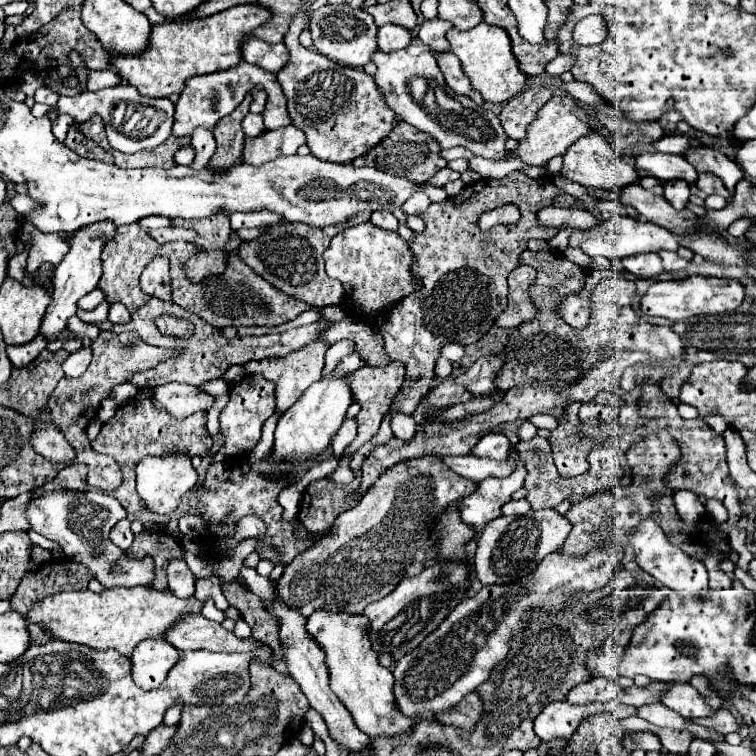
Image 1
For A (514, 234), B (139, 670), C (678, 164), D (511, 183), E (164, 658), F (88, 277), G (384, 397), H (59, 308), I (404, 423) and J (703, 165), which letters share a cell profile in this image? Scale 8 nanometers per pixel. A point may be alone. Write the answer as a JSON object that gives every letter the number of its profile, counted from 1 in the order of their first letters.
{"A":1,"B":2,"C":3,"D":1,"E":2,"F":4,"G":5,"H":4,"I":6,"J":7}

